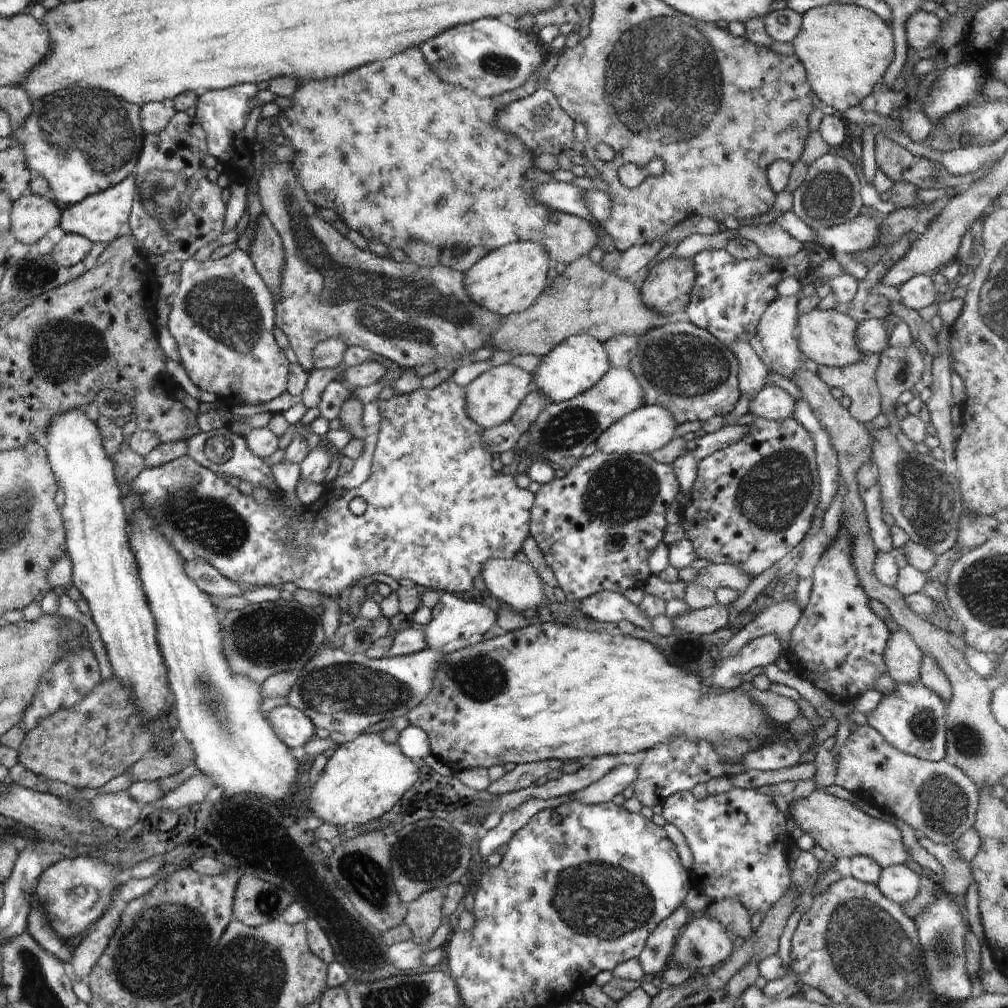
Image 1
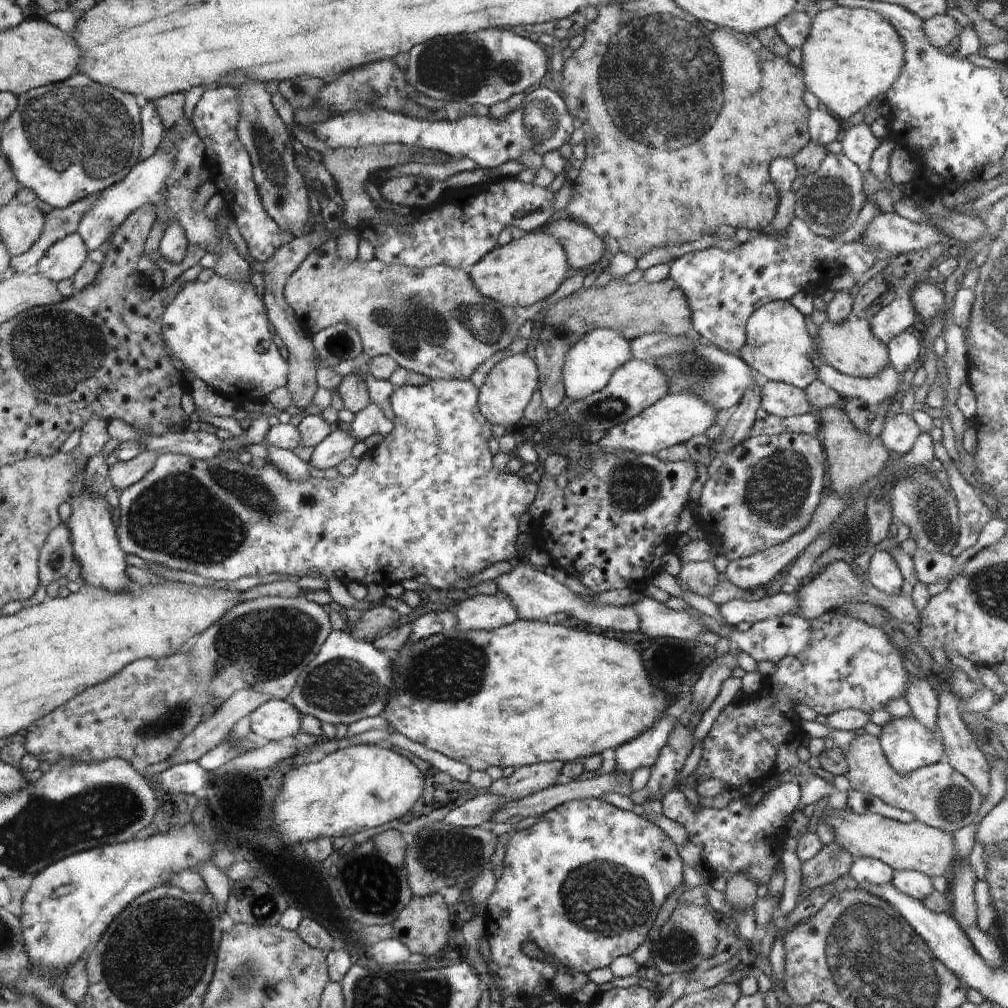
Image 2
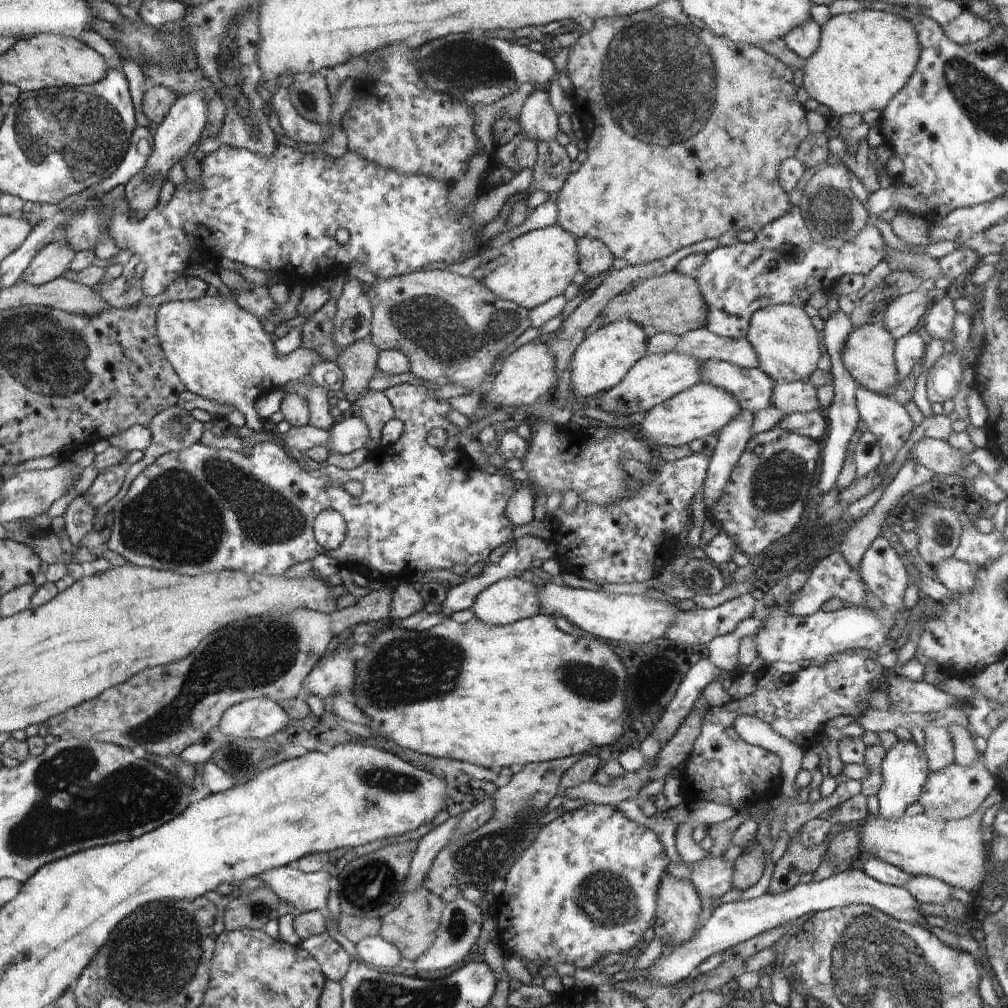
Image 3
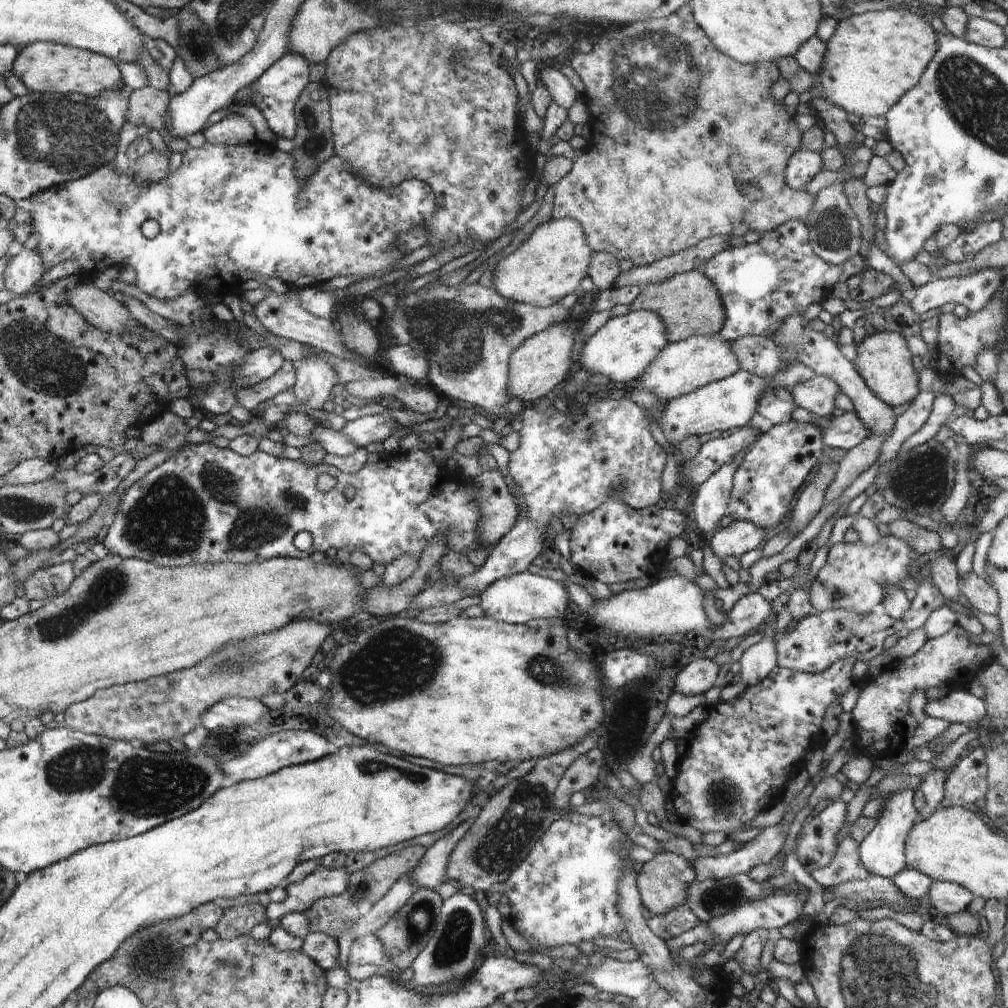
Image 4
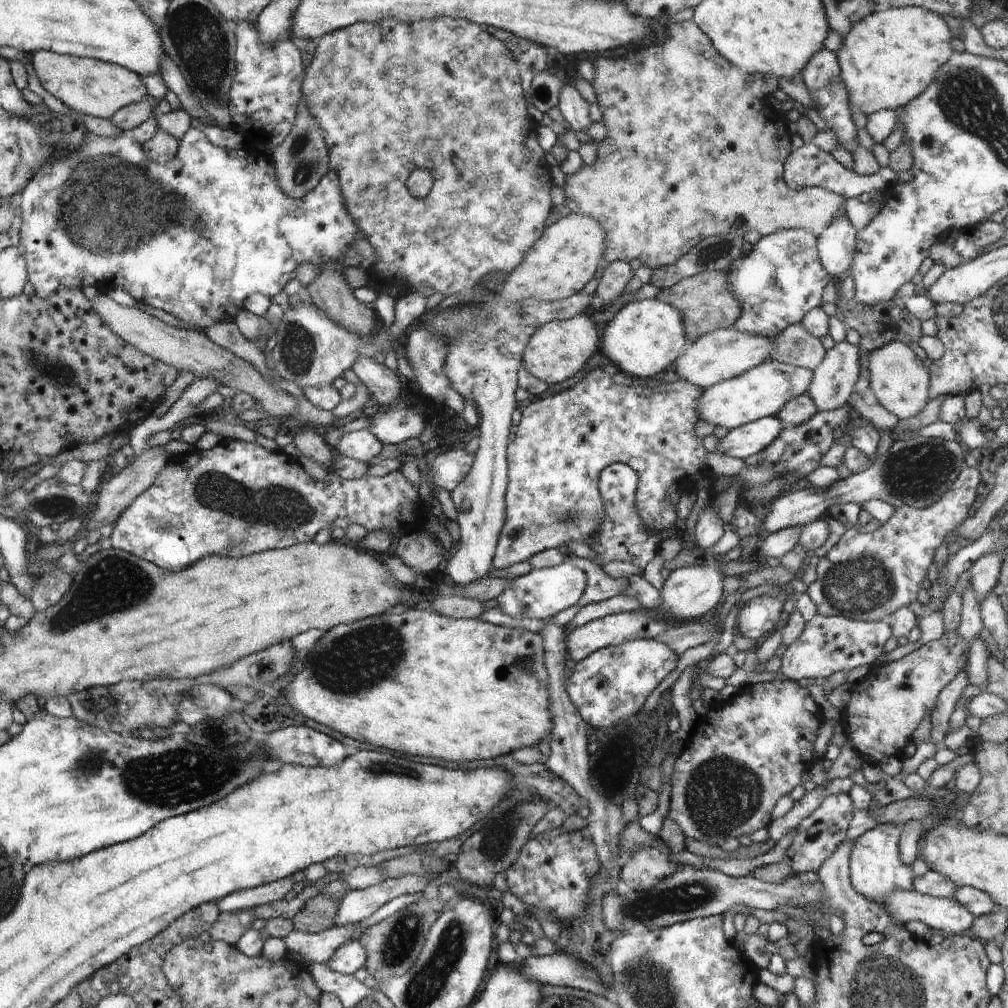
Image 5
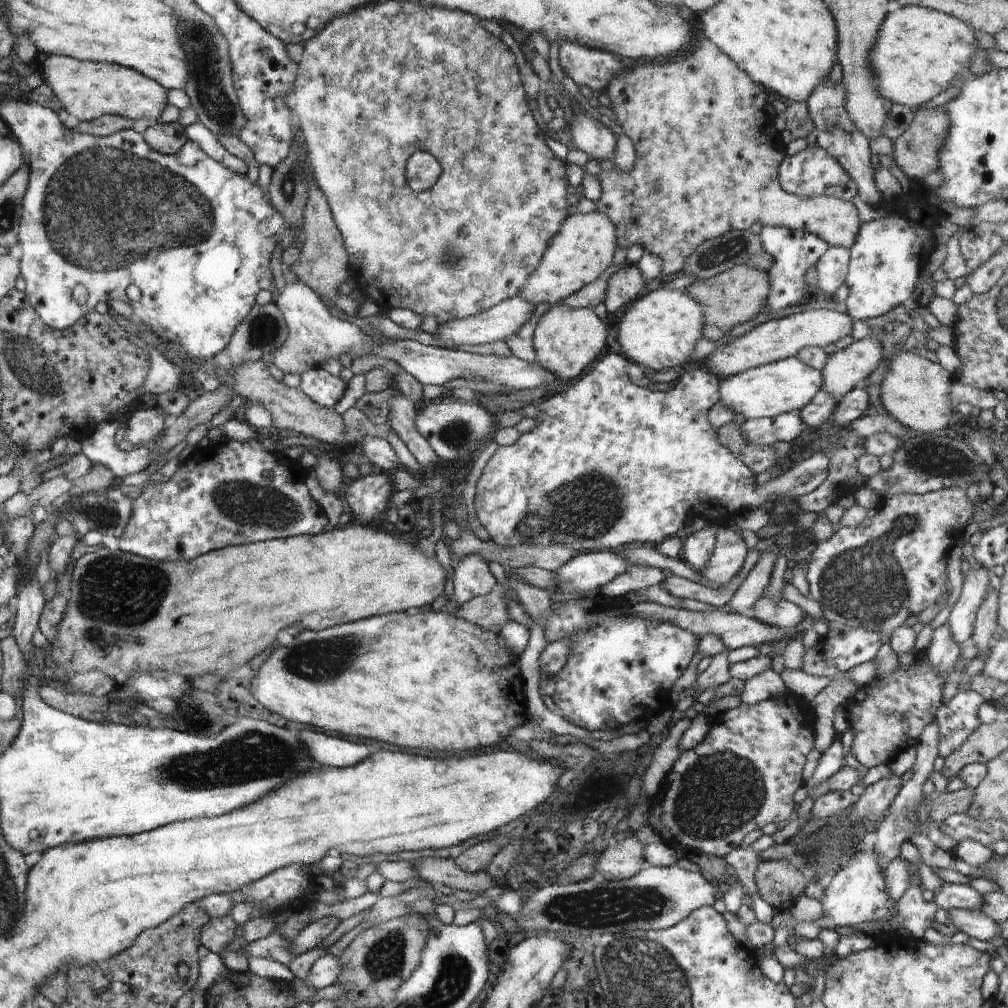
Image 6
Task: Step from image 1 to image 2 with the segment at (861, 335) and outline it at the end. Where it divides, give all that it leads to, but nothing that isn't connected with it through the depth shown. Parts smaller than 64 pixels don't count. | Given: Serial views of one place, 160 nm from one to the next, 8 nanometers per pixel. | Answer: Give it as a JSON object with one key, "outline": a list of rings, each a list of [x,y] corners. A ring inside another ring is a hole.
{"outline":[[[910,297],[896,298],[890,304],[881,308],[869,320],[872,334],[886,345],[910,326],[916,326],[920,320],[915,312]]]}

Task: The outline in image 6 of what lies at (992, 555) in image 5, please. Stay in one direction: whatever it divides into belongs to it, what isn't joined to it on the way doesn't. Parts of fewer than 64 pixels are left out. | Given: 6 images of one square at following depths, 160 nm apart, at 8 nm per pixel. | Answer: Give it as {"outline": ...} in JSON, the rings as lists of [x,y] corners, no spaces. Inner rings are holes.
{"outline":[[[986,567],[970,568],[964,578],[962,594],[954,604],[946,622],[950,626],[956,644],[960,645],[972,637],[976,612],[982,606],[990,584],[990,574],[986,572]]]}

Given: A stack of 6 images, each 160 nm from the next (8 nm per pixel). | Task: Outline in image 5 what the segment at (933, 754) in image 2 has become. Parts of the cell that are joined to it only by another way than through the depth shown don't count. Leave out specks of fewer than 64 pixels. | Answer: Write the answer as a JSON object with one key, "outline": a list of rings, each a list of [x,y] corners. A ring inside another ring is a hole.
{"outline":[[[894,823],[878,824],[860,835],[851,846],[849,869],[853,889],[864,898],[883,906],[883,900],[893,890],[911,891],[915,879],[913,868],[906,864],[899,853],[901,832]]]}

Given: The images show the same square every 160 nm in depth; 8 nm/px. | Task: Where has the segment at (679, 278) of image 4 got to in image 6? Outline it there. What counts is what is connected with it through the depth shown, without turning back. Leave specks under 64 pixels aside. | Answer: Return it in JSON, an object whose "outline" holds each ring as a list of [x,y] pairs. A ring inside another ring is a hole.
{"outline":[[[734,266],[712,278],[697,278],[684,290],[690,298],[694,298],[704,312],[704,332],[702,337],[718,342],[730,331],[740,324],[751,321],[762,311],[764,302],[770,294],[770,278],[766,270],[760,270],[756,266]]]}

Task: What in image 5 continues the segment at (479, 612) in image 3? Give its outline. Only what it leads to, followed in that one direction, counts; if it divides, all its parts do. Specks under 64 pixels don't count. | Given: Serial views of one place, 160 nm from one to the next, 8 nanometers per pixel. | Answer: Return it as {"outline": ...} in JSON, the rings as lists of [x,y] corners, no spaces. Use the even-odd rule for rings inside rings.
{"outline":[[[569,556],[557,567],[534,569],[528,574],[514,577],[509,582],[509,586],[504,588],[495,599],[497,607],[512,618],[550,619],[558,612],[574,606],[582,598],[586,581],[585,572],[580,570]]]}

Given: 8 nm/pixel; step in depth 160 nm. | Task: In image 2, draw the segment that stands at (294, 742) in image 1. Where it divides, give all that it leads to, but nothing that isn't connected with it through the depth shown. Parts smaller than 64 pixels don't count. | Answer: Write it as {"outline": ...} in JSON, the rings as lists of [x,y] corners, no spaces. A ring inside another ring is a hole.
{"outline":[[[270,699],[249,714],[252,732],[269,741],[290,738],[300,730],[301,712],[288,700]]]}

